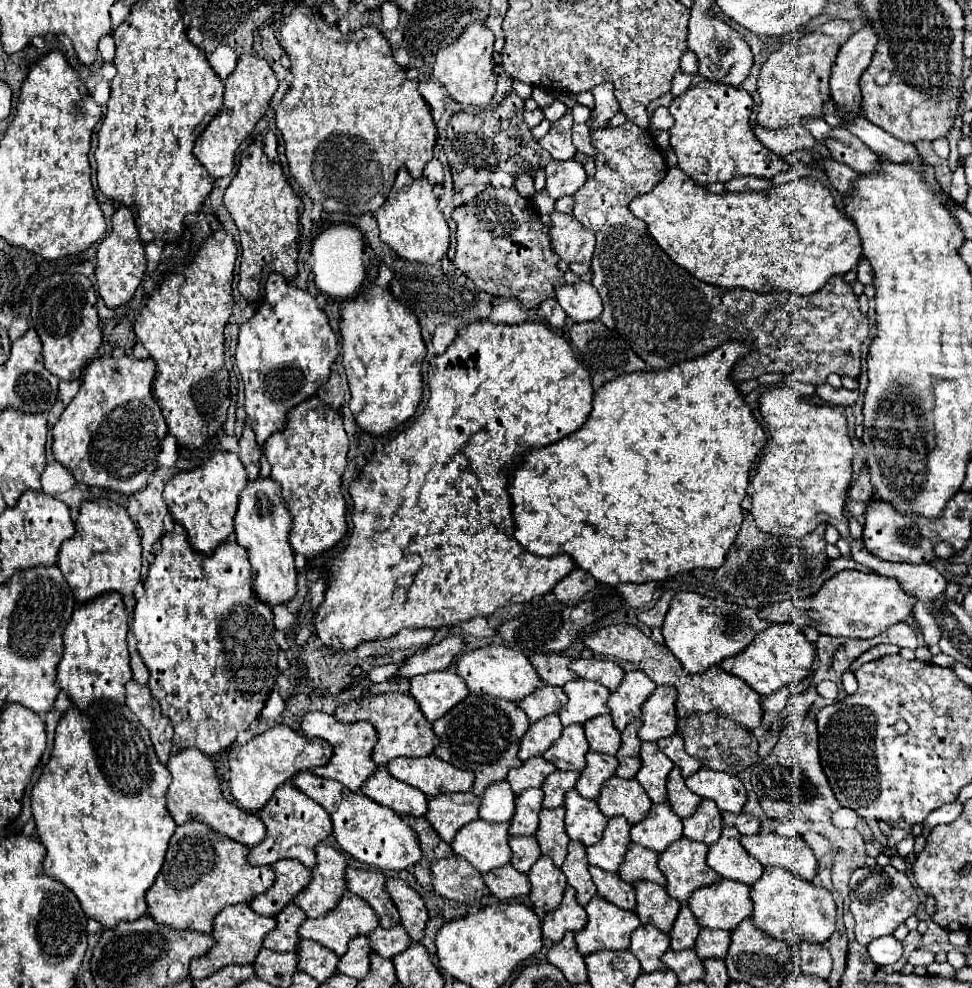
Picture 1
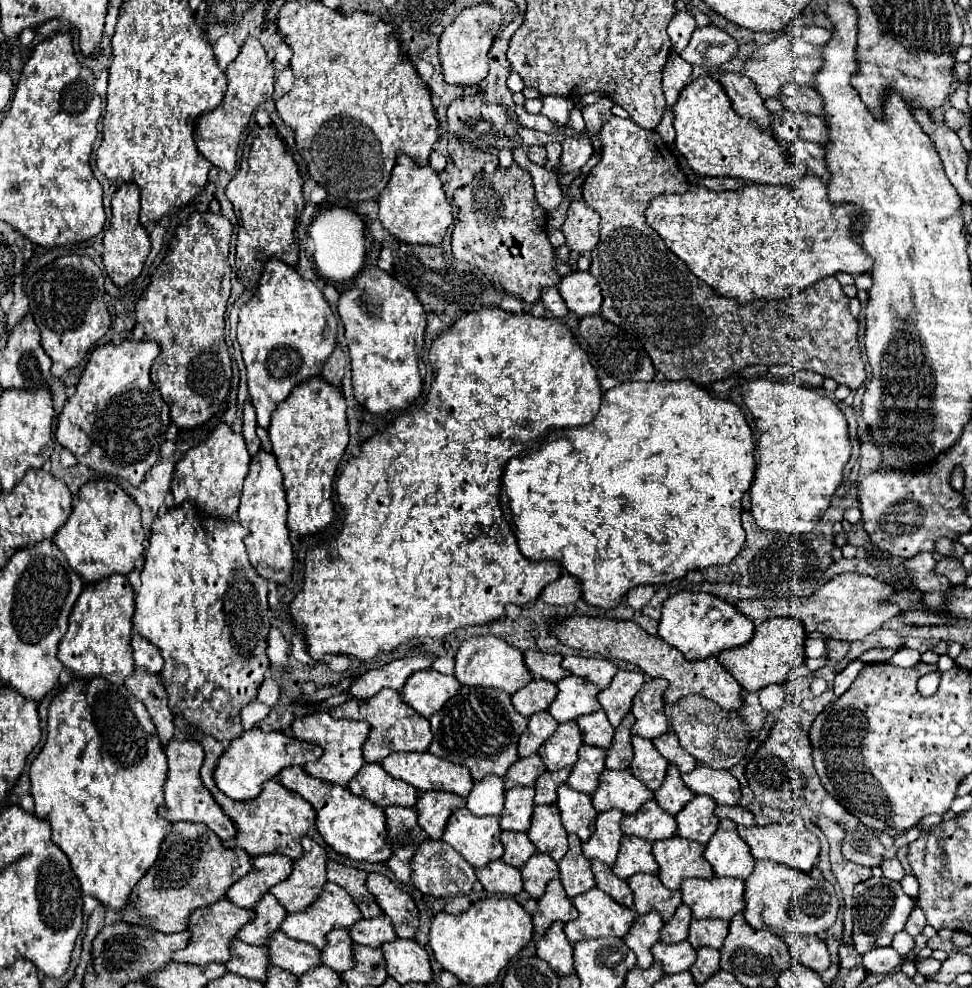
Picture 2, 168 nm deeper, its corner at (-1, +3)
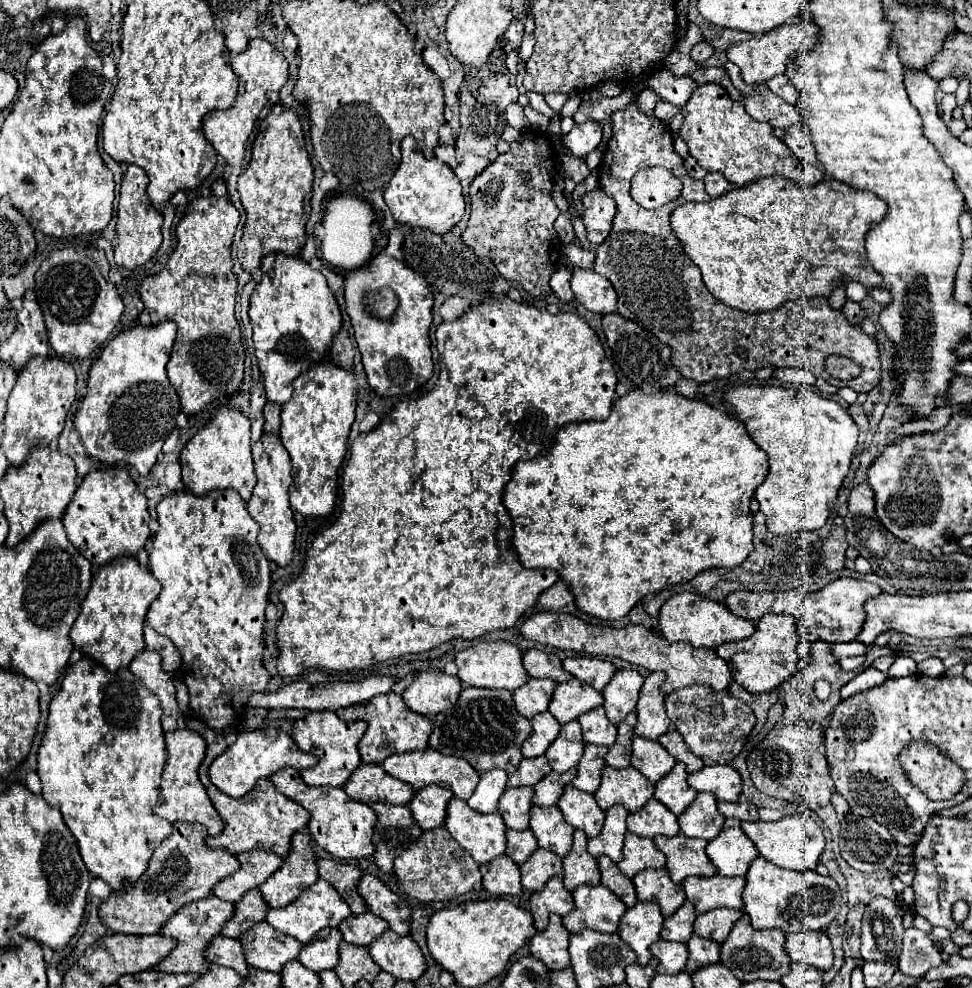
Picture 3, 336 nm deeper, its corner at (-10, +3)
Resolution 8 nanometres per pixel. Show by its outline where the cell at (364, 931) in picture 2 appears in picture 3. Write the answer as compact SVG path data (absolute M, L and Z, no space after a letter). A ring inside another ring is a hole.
M360 913L352 917L346 917L340 925L338 931L342 933L342 939L350 945L370 945L376 937L380 937L380 933L384 933L388 929L386 921L382 921L380 917L372 915L372 913Z

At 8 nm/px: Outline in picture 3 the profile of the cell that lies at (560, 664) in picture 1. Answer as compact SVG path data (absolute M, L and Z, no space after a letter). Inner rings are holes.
M530 649L524 653L524 669L530 677L548 677L556 683L566 683L572 679L572 675L562 669L562 663L556 655L538 649Z

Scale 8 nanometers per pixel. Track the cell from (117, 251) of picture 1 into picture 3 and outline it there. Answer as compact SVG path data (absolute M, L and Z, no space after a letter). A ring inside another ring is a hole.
M128 165L128 171L122 177L120 183L120 201L118 201L118 223L116 223L116 235L118 235L118 245L114 249L114 259L118 265L134 269L138 265L144 265L160 247L162 243L162 215L154 209L146 195L146 185L148 177L144 169L138 165Z

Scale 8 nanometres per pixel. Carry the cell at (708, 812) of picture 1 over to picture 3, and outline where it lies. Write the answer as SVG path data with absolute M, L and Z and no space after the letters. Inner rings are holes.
M698 793L692 805L678 817L682 835L706 841L710 841L720 833L722 823L724 817L716 809L716 797L712 793Z

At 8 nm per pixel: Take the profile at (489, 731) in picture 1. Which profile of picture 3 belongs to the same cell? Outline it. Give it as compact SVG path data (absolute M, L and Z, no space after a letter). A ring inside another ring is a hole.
M462 689L454 709L442 711L432 717L432 733L428 747L444 753L466 759L478 773L490 769L502 769L514 773L522 761L520 747L530 735L530 721L522 717L512 701L512 693L504 689Z

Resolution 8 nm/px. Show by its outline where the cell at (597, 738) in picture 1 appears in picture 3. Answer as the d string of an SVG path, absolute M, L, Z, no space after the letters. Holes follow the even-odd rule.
M596 707L596 709L580 715L578 723L582 727L584 743L596 743L596 745L606 745L606 747L614 745L616 727L608 721L604 707Z

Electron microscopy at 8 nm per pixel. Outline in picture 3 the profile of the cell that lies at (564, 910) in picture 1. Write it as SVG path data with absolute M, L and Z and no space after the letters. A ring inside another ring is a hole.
M552 877L552 881L548 881L544 885L544 889L534 891L530 897L530 913L534 917L534 927L538 931L544 931L548 925L548 917L552 913L564 917L574 909L572 903L572 895L564 889L562 885L562 877Z

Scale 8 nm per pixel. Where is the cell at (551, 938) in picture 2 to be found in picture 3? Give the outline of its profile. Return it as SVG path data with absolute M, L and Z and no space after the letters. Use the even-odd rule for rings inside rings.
M552 915L548 927L530 939L530 955L542 961L548 969L564 969L568 961L570 933L562 925L560 915Z

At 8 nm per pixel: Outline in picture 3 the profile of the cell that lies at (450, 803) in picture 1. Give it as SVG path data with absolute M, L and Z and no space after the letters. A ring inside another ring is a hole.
M428 785L424 789L418 789L408 803L412 809L414 821L426 831L444 825L446 817L446 805L452 799L452 793L440 785Z

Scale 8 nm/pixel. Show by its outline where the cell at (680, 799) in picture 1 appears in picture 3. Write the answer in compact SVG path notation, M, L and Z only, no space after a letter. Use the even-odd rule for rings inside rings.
M676 763L672 771L654 785L654 797L662 801L674 815L682 815L696 797L696 791L690 789L686 777L688 773L684 769L684 763Z

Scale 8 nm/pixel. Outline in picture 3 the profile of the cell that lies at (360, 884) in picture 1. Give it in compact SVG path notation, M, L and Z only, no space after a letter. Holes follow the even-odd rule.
M318 859L318 877L328 881L348 903L352 913L364 913L364 901L356 893L356 885L362 877L362 871L348 863L338 863L332 859Z

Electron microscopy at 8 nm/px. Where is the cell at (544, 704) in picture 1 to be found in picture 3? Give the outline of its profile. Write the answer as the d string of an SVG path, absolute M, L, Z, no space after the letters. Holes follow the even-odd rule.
M528 679L522 687L518 687L512 697L516 703L516 711L526 719L532 719L540 711L546 711L548 701L552 699L556 683L548 679Z

